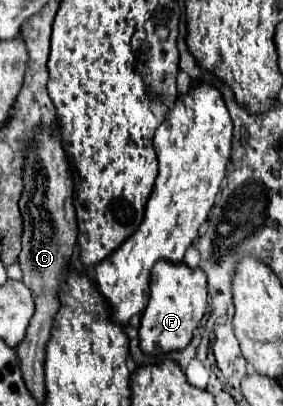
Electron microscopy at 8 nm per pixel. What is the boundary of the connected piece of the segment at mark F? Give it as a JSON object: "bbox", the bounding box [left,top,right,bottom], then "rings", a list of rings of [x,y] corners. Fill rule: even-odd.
{"bbox":[139,261,207,357],"rings":[[[157,261],[151,273],[149,305],[143,311],[139,323],[141,351],[149,357],[159,357],[171,351],[185,349],[193,337],[193,329],[205,315],[205,307],[207,307],[207,279],[199,267],[189,269],[185,263],[169,265],[165,261]]]}

